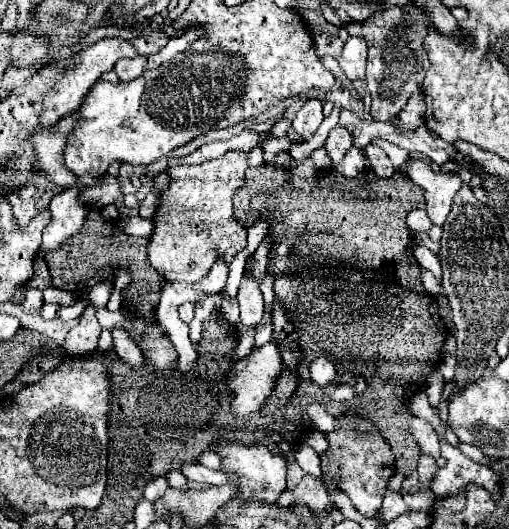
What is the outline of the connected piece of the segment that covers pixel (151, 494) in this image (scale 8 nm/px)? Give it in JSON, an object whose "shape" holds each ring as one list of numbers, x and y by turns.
{"shape":[[157,476,157,478,153,478,153,480,147,482,143,496,145,496,149,502,155,502,157,498,161,498,161,496,165,494,167,486,169,486,169,482,167,482,163,476]]}

